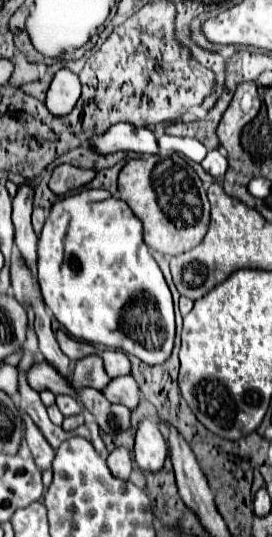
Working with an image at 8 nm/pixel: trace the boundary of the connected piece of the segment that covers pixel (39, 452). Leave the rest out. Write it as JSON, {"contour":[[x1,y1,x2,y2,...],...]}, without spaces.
{"contour":[[21,414,23,422,25,422,25,440,33,452,35,464,39,470,47,470,51,468,51,462,55,458,55,450,49,446,49,442,45,440,45,436,41,434,41,430,33,424,33,420,27,414]]}

